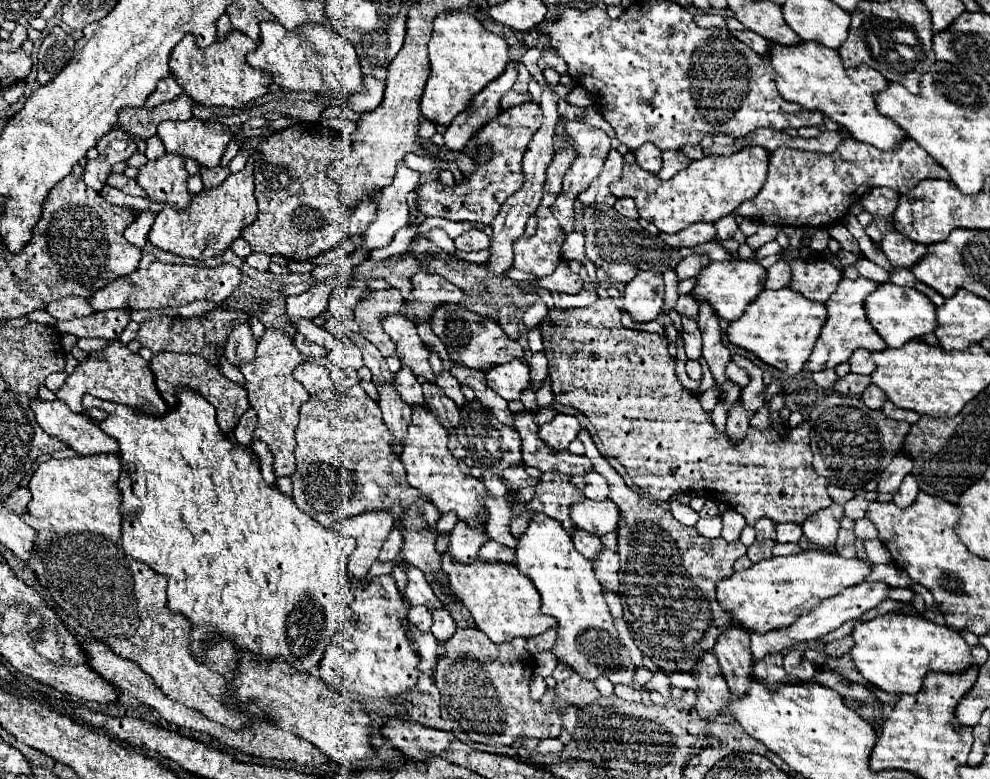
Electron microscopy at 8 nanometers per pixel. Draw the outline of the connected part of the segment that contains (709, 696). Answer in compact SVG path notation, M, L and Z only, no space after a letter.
M707 651L699 663L695 663L695 671L691 671L693 679L697 681L697 705L695 709L703 719L715 719L719 713L725 713L729 703L729 687L721 673L717 657Z

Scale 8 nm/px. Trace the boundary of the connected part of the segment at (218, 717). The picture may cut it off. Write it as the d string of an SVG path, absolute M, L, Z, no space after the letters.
M107 453L107 455L87 455L87 457L81 457L81 455L75 455L75 457L71 457L71 459L55 459L55 457L51 457L49 461L45 461L45 463L41 463L37 469L35 469L35 473L33 473L33 477L31 477L31 481L29 481L29 489L31 489L31 495L33 495L33 499L29 501L29 513L27 515L23 515L23 519L37 531L37 539L35 539L35 555L31 557L31 561L29 561L29 567L35 571L35 575L37 575L37 579L39 579L39 583L47 589L47 593L49 593L49 597L55 601L55 605L57 607L61 607L61 609L65 609L73 619L77 619L93 637L97 637L97 639L103 639L105 643L109 643L111 645L111 649L117 653L117 655L121 655L121 657L127 657L127 659L133 659L133 661L137 661L139 665L141 665L141 669L145 671L145 673L149 673L153 679L155 679L155 683L161 687L161 691L165 693L165 695L169 695L173 701L179 701L179 703L183 703L183 705L187 705L187 707L193 707L193 709L197 709L197 711L201 711L203 715L207 715L209 719L213 719L213 721L217 721L217 723L221 723L221 725L227 725L227 727L231 727L231 729L241 729L241 727L245 727L245 723L247 723L247 719L249 717L265 717L265 719L269 719L261 709L257 709L253 703L249 703L249 705L243 705L241 709L245 711L245 715L243 713L237 713L237 711L229 711L229 709L225 709L223 707L223 703L229 703L229 705L237 705L231 697L227 697L225 695L225 685L233 679L233 671L235 671L235 667L237 667L237 655L235 655L235 647L229 643L229 639L227 637L223 637L223 635L215 635L215 637L211 637L211 639L207 639L207 643L205 643L205 655L203 655L203 659L195 659L193 655L191 655L191 649L189 649L189 639L191 639L191 621L189 619L185 619L185 615L179 615L179 613L171 613L169 611L169 607L167 607L167 599L165 599L165 591L167 591L167 577L165 575L159 575L159 573L155 573L155 571L151 571L151 567L147 567L147 565L143 565L143 563L139 563L139 561L135 561L135 559L131 559L129 555L125 555L125 551L123 551L123 547L121 547L121 520L123 519L121 513L121 495L119 494L119 490L117 488L117 481L119 481L119 475L122 472L122 464L121 459L117 455L113 455L113 453Z

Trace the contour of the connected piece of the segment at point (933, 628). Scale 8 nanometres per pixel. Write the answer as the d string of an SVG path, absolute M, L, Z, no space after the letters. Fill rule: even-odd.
M877 615L869 621L857 621L851 635L855 641L851 647L851 659L855 667L869 683L887 693L913 695L921 689L921 681L927 671L961 673L973 663L971 649L957 631L941 627L923 615Z

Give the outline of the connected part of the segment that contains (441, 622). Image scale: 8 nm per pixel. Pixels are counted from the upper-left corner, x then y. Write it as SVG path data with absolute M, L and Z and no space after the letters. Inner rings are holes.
M429 607L429 611L431 611L431 615L433 615L431 633L437 637L437 641L449 639L449 637L455 633L455 629L457 629L451 613L449 613L445 607Z

